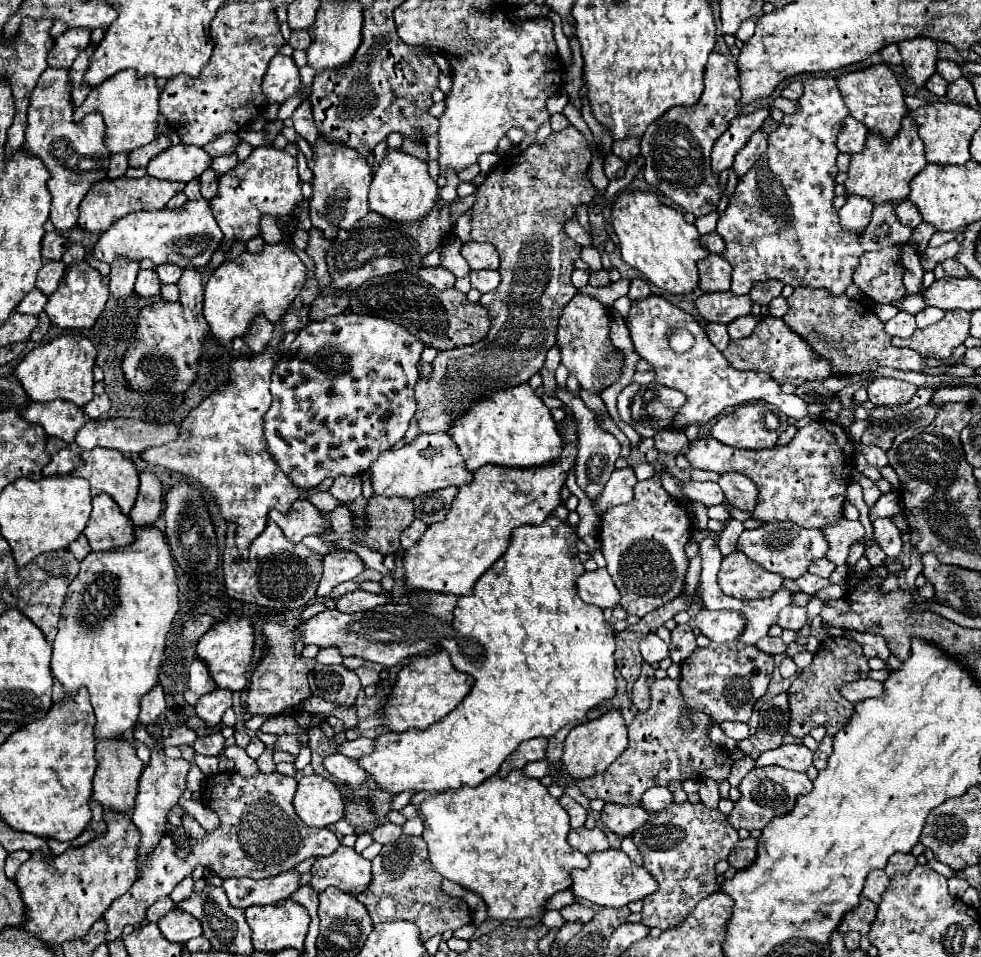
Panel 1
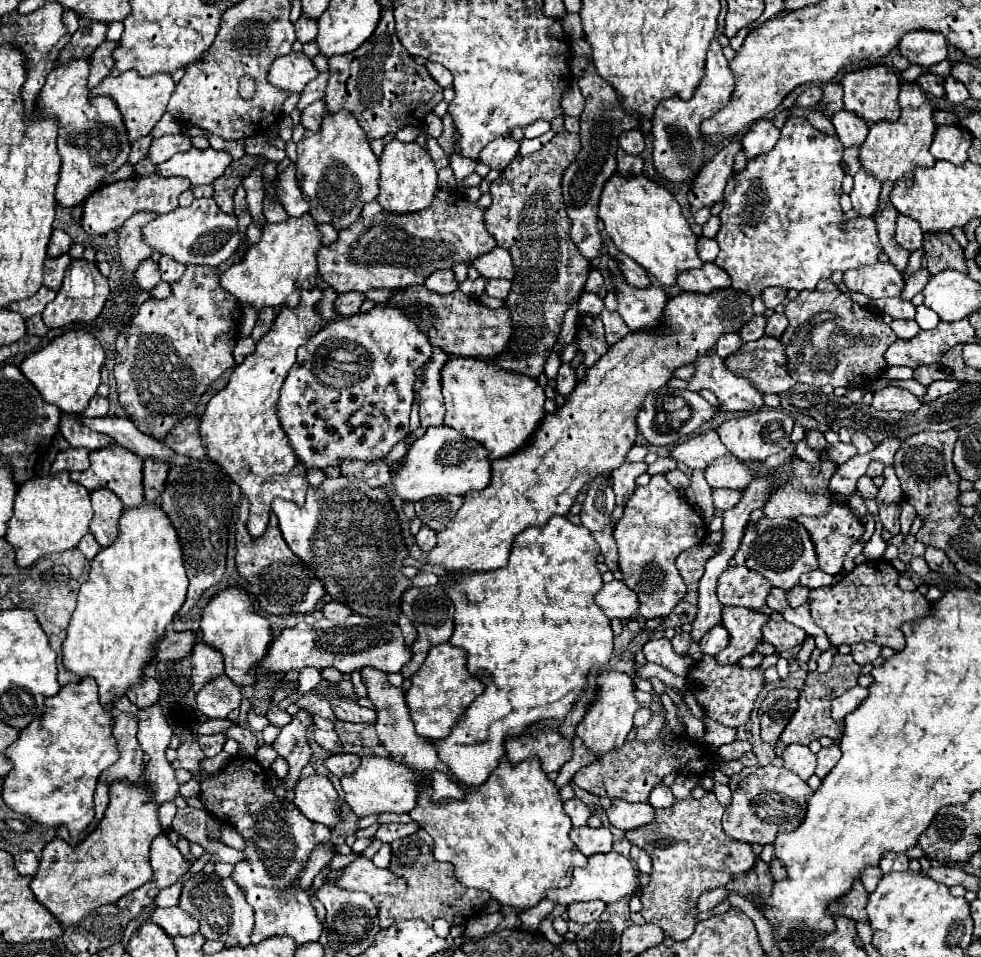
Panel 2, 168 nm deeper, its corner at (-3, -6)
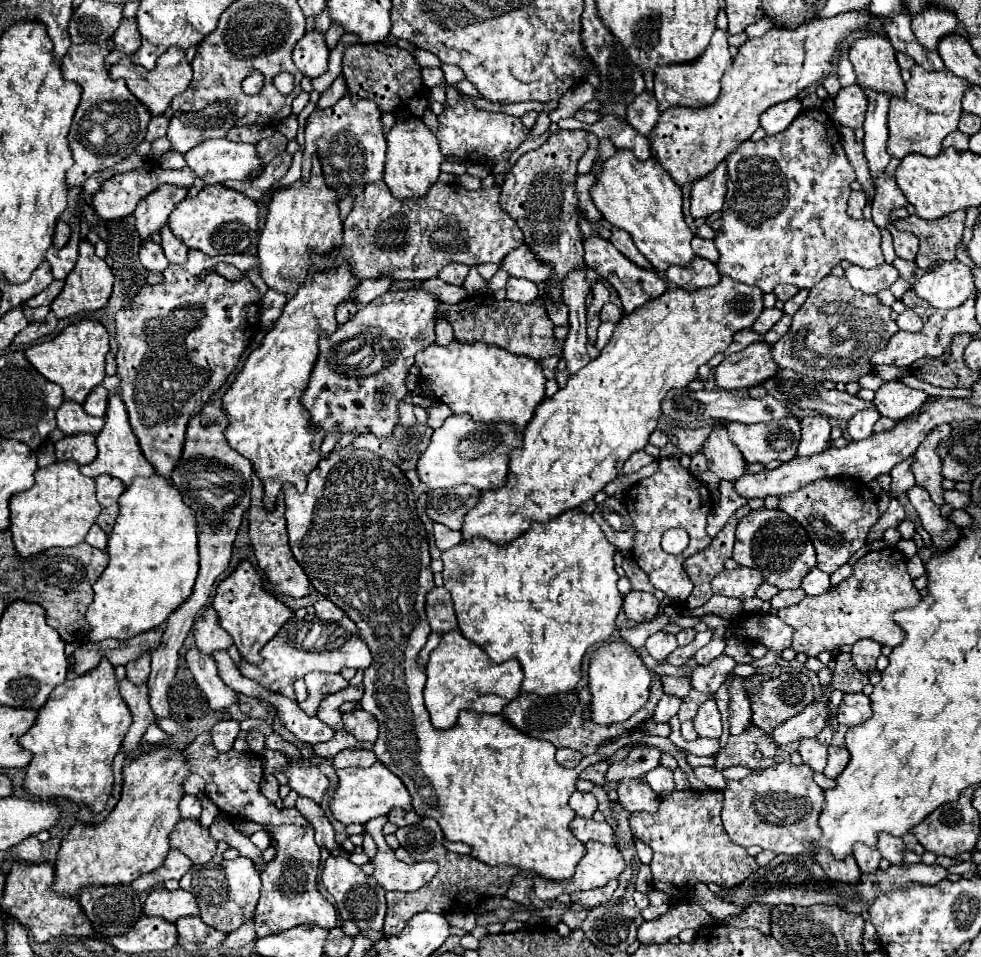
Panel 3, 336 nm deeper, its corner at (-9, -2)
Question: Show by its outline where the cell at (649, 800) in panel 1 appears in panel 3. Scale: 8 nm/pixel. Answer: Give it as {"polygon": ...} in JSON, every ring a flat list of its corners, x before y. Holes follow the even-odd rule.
{"polygon":[[656,766,654,770,650,770,646,774,646,782,648,786,658,794,658,796,668,796,670,792,674,792,674,778,672,778,672,770,664,768,664,766]]}

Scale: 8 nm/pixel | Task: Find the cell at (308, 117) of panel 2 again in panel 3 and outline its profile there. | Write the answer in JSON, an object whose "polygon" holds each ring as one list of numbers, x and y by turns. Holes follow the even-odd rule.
{"polygon":[[336,78,334,84,320,94,320,100,318,100,318,108,328,108,328,106,334,106,342,96,346,94,346,84,344,84,344,78]]}

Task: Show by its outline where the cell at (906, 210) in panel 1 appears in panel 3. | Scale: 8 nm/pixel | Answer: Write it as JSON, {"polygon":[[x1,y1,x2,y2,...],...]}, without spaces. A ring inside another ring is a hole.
{"polygon":[[890,228,890,232,894,238,896,256,900,256,904,260,914,260,918,254,918,236,914,236,912,232,900,232,896,228]]}

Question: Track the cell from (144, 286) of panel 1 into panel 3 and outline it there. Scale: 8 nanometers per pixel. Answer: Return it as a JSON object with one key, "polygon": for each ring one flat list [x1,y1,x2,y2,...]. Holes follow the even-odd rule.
{"polygon":[[144,242,140,248,140,262,148,272,164,272,168,268,168,260,162,252,162,246,156,242]]}

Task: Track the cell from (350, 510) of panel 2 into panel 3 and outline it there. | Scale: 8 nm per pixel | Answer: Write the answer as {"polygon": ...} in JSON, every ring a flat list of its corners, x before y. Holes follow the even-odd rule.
{"polygon":[[348,446,348,448,342,448,340,452,332,452,328,458,318,462,318,466,308,476,308,486,306,486,304,494,298,494,288,484,282,488,282,492,284,492,284,502,286,502,288,536,290,536,290,548,294,552,294,558,304,568,312,586,320,594,324,594,328,600,332,600,336,606,340,606,350,620,356,622,356,626,360,628,360,636,364,636,366,644,370,644,370,648,372,648,372,656,374,656,376,666,368,666,364,670,364,696,360,700,360,706,366,712,374,714,374,718,378,720,380,734,378,734,378,740,374,744,374,754,378,756,378,760,384,766,388,766,406,784,406,788,412,794,414,812,422,818,434,818,440,824,446,840,468,844,472,848,470,856,488,864,488,866,518,866,522,870,522,874,532,874,532,876,540,876,540,878,554,880,554,882,570,880,574,876,576,864,580,862,580,858,586,852,584,844,570,830,570,822,576,818,576,814,568,806,568,800,574,792,574,782,578,780,578,772,584,766,578,764,572,770,562,768,554,760,554,754,556,754,554,744,548,744,548,742,542,742,542,740,536,740,536,738,528,738,522,732,516,732,516,728,508,728,508,724,504,724,504,718,500,714,498,716,472,716,472,712,464,712,464,716,460,716,460,724,456,724,456,728,450,728,448,732,440,732,440,730,432,728,432,724,428,720,428,710,424,708,424,702,422,702,422,686,426,682,426,674,424,674,422,668,418,668,416,656,418,656,420,648,426,644,428,634,430,634,430,626,428,626,426,612,424,612,424,602,426,602,424,596,426,596,428,590,434,588,434,580,432,580,432,570,428,566,430,564,430,554,428,554,426,530,424,530,424,526,422,526,422,522,416,514,412,486,406,480,404,472,400,472,394,464,388,464,386,460,380,460,378,456,372,456,372,452,368,452,368,450,354,450,352,446]]}

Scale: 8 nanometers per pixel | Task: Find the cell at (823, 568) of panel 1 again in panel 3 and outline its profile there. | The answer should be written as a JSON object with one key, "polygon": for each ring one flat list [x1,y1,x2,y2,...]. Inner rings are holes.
{"polygon":[[814,568,806,574,806,578,802,580,802,588,806,594,812,594,812,596,818,596,818,594,824,594,828,588,830,588,830,576,824,574,822,570]]}

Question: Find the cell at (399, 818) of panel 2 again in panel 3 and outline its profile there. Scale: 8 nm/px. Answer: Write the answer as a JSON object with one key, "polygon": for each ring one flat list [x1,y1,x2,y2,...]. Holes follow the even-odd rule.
{"polygon":[[386,816,370,820,365,824,365,830,370,833,378,851,370,860,374,866,372,878,384,888,384,890,400,890,400,892,412,892,420,886,424,886,432,876,438,872,438,866,432,862,420,862,420,864,404,864,396,860,394,850,388,850,388,844,382,833,383,825,387,822]]}

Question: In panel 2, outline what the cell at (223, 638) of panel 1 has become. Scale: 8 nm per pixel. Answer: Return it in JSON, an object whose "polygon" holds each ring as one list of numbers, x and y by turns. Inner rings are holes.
{"polygon":[[232,586,220,590,204,608,202,640,224,654,226,676,230,676,236,686,244,688,244,686,252,686,256,680,254,672,248,670,254,666,254,662,258,662,266,654,266,648,272,642,272,630,270,630,270,622,254,612,252,600,248,598,246,590,240,586]]}

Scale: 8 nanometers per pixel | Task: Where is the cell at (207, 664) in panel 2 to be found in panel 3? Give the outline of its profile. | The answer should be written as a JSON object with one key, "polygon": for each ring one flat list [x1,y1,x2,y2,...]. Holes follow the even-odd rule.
{"polygon":[[206,608,194,622,194,638,196,638,196,648,206,654,212,656,214,652,220,650,230,650,230,646,234,644,232,638,220,628,218,620,216,620,216,612,214,608]]}

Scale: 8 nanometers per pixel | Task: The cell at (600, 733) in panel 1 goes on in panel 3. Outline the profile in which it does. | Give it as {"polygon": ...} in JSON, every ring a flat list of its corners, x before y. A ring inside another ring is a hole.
{"polygon":[[608,644,594,652,590,662,590,710,592,722,600,726,612,726,626,722,648,702,650,674,638,656,638,652,626,644]]}

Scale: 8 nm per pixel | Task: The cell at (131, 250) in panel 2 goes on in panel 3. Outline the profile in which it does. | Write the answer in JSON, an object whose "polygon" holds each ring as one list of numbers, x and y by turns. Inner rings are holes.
{"polygon":[[164,184,164,188,158,188,156,192,152,192,152,196,146,196,138,202,134,210,134,220,142,242,150,240,152,234,160,234,160,228,166,224,168,214,172,212,172,208,176,208,178,202,186,198,186,194,188,188]]}

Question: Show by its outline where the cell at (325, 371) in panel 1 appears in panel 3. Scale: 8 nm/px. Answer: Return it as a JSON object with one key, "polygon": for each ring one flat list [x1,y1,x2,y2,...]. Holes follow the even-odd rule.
{"polygon":[[398,290,398,292,386,292,382,296,378,296,376,300,372,300,368,306,360,308,348,322,340,324,336,328,334,334,330,336,320,336,320,352,318,352,318,358,316,358,316,364,310,372,310,382,306,386,306,390,302,392,300,396,300,402,302,406,308,410,310,414,310,428,312,430,318,430,318,432,324,432,324,434,332,434,332,432,338,432,338,434,346,434,346,432,354,432,354,434,368,434,372,432,374,436,378,438,390,438,394,434,394,428,398,426,398,404,406,398,408,394,408,388,406,388,406,378,410,374,410,368,414,366,414,358,418,352,426,350,430,344,434,344,434,324,436,324,436,306,438,306,438,298,430,292,424,292,424,290]]}

